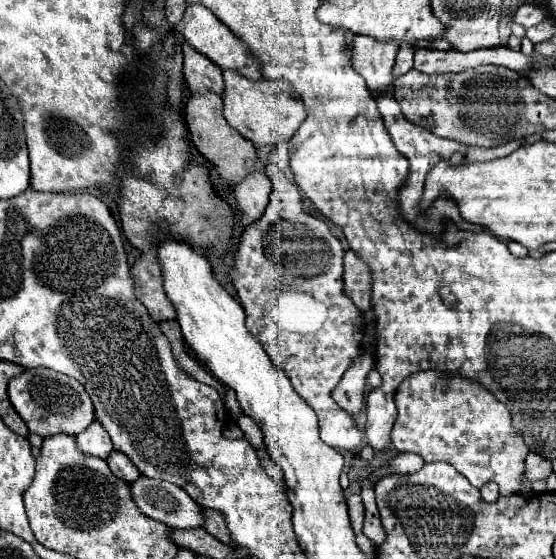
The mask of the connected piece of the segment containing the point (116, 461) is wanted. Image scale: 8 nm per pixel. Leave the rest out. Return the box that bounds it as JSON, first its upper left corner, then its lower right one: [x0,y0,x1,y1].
[108,451,140,483]

